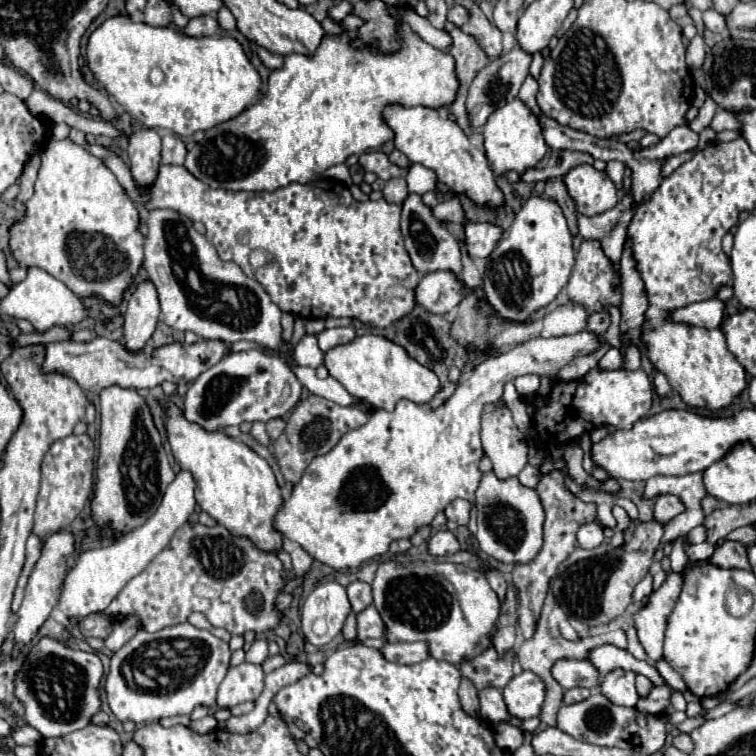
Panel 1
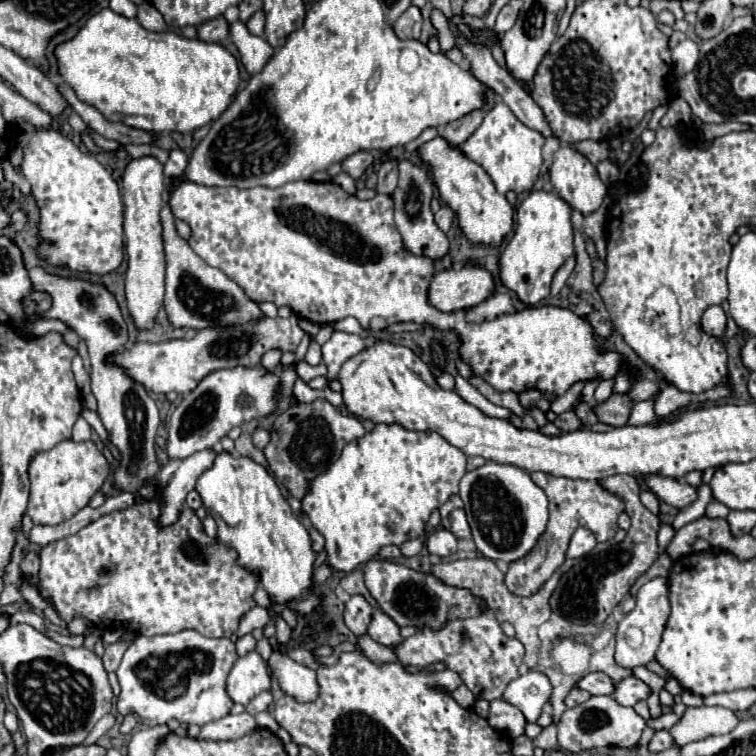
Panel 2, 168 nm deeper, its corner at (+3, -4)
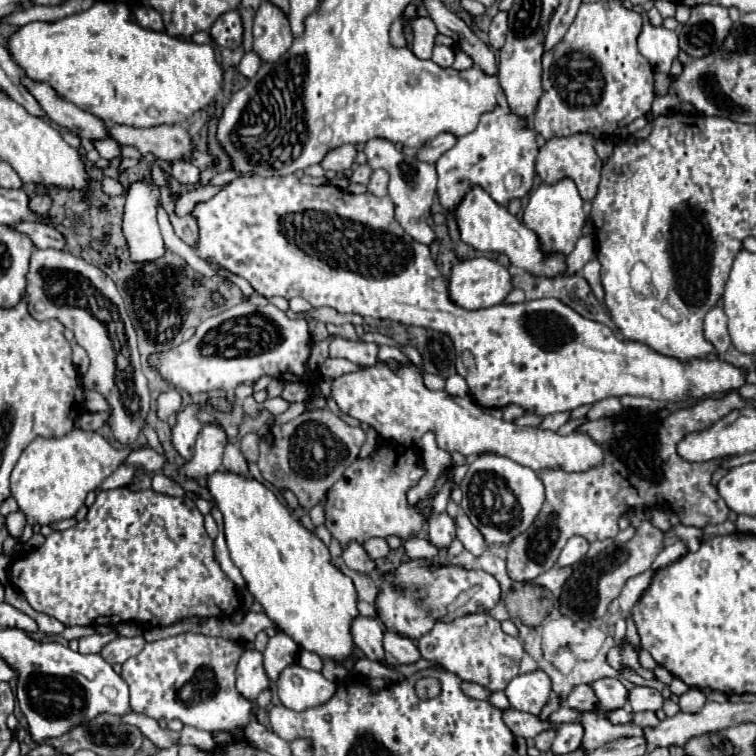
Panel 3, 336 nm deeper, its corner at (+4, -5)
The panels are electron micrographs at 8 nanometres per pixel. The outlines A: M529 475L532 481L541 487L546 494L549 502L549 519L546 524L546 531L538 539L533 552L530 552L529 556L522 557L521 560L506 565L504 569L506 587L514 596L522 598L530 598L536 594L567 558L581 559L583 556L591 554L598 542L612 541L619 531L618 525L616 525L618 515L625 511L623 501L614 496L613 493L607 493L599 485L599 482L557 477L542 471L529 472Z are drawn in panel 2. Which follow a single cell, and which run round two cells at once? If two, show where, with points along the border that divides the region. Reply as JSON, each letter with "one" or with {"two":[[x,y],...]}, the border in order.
{"A":{"two":[[599,541],[587,528],[579,527],[569,539],[565,553],[566,558]]}}

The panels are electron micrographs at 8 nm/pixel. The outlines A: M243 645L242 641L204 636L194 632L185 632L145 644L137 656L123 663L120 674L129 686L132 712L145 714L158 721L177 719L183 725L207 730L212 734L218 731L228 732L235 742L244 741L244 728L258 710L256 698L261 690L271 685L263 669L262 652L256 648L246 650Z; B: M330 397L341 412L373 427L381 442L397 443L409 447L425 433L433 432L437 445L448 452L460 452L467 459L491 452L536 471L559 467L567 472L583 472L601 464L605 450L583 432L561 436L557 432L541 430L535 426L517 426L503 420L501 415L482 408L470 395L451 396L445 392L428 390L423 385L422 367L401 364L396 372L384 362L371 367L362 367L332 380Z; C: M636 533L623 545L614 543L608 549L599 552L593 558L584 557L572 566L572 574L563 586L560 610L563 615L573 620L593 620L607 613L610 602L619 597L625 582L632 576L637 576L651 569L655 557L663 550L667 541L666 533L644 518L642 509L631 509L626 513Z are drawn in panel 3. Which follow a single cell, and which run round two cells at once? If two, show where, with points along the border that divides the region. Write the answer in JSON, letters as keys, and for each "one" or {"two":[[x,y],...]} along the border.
{"A":{"two":[[245,649],[236,663],[235,686],[241,694],[254,702]]},"B":"one","C":"one"}

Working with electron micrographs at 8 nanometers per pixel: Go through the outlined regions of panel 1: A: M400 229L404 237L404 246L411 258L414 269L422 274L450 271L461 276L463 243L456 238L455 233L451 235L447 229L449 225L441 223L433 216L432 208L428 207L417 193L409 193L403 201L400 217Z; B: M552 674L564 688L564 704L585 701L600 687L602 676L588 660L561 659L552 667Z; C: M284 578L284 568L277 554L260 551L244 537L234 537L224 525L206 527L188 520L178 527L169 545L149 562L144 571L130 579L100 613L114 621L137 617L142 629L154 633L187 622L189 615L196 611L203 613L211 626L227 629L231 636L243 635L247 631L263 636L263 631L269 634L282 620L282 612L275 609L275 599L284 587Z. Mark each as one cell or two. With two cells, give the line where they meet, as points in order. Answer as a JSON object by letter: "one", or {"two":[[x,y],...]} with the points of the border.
{"A":"one","B":{"two":[[564,690],[574,686],[582,686],[592,691]]},"C":"one"}

